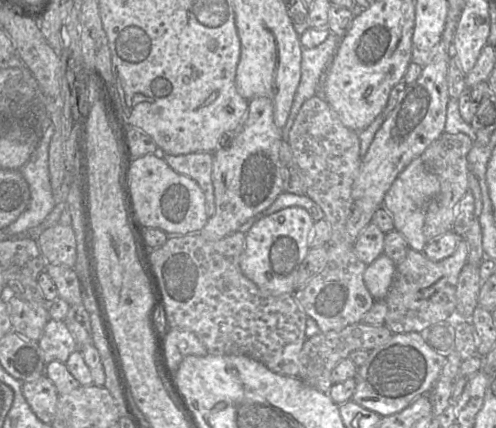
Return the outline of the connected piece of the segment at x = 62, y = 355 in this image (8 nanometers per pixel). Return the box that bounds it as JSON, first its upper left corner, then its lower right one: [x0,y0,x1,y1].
[38,320,78,364]

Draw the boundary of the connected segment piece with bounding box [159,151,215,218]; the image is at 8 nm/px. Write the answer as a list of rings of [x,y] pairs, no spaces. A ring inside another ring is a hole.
[[[195,152],[183,155],[159,154],[178,174],[197,182],[205,195],[206,214],[210,218],[215,213],[214,189],[212,183],[213,153]]]

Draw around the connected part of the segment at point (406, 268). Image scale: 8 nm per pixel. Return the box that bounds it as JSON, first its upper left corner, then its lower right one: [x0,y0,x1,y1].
[385,240,468,334]

